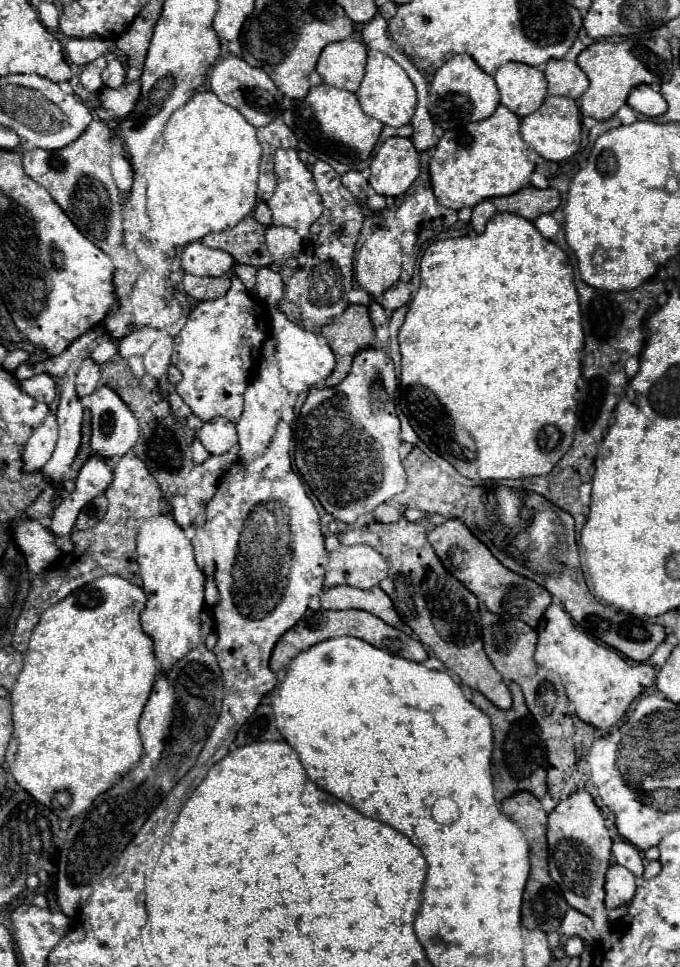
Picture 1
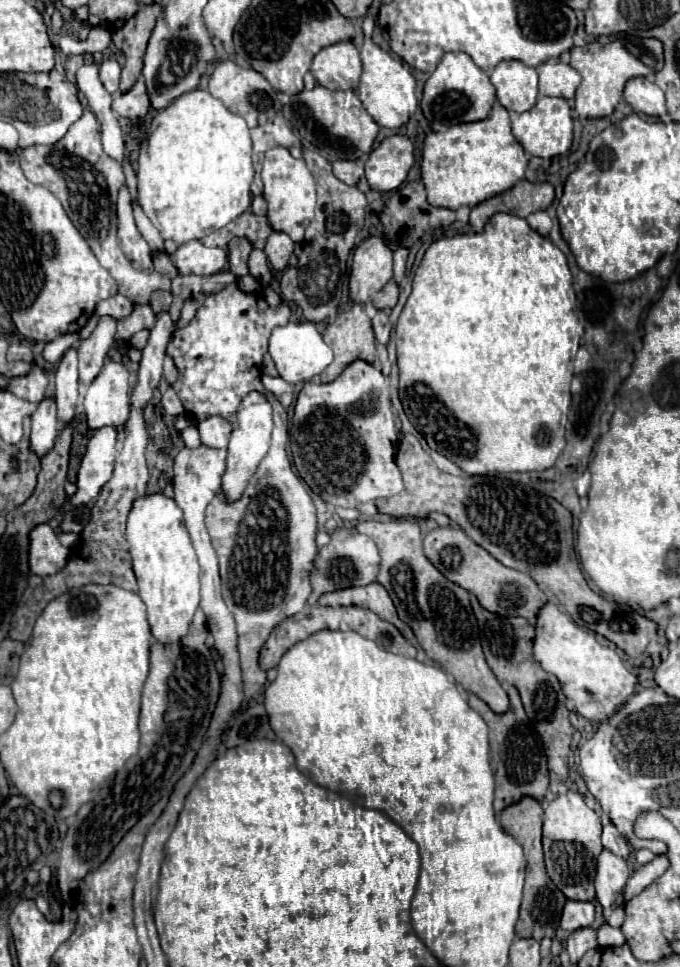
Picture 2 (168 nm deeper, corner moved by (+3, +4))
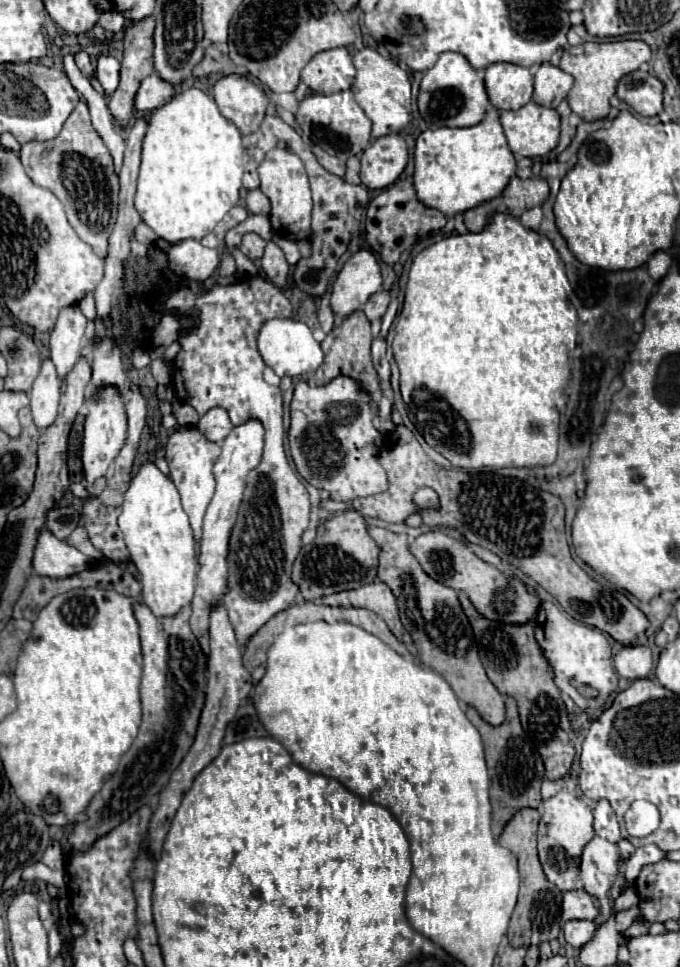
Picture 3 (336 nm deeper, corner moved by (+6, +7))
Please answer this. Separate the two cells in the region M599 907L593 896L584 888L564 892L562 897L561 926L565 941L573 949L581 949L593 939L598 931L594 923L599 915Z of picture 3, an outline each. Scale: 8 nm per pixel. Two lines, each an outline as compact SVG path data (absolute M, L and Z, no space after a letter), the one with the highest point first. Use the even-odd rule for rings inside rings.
M584 888L564 892L562 897L561 924L572 920L597 919L599 907L593 896L585 892Z
M572 920L561 924L565 941L573 949L581 949L583 945L588 944L588 941L593 939L598 931L598 925L594 921L589 920Z

